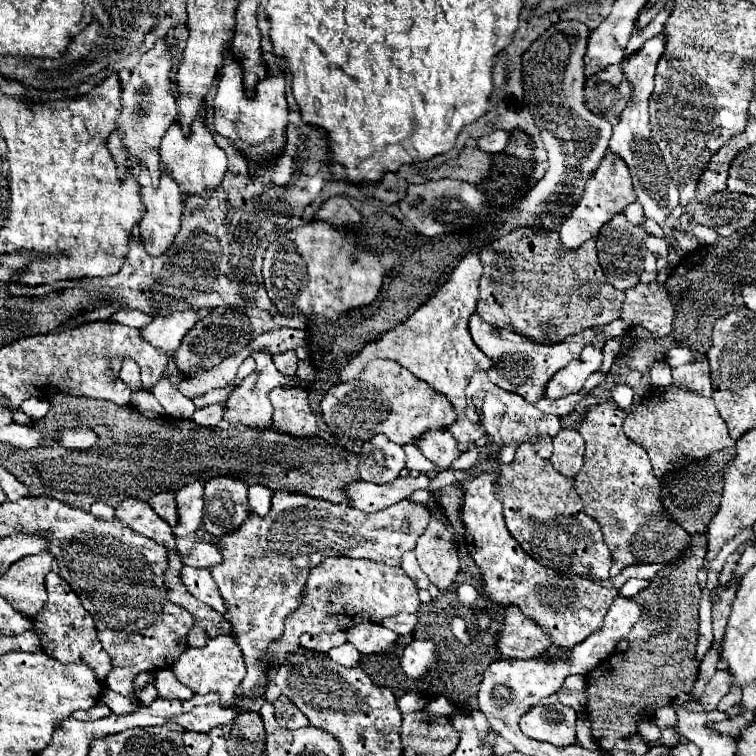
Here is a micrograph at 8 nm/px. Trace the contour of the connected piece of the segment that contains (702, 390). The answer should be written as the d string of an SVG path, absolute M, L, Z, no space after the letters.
M698 358L694 364L672 368L672 384L684 386L686 390L692 390L696 394L704 394L706 398L710 398L712 396L712 384L710 384L708 360Z

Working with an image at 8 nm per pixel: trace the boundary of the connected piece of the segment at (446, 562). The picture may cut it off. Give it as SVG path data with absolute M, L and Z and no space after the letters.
M432 514L426 532L416 542L416 558L432 584L440 590L448 588L460 566L454 528L450 524L442 524Z

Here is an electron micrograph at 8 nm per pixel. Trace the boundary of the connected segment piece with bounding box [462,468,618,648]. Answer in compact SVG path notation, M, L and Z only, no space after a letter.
M496 468L492 472L474 474L464 482L464 538L470 556L482 568L484 598L492 606L518 606L526 618L532 618L540 628L544 628L554 646L572 648L588 638L588 634L600 630L600 626L604 624L604 614L608 612L612 598L618 596L618 590L614 588L612 592L610 588L604 588L594 580L576 574L560 574L532 560L512 538L504 524L502 504L494 496L494 480L498 472L500 470Z

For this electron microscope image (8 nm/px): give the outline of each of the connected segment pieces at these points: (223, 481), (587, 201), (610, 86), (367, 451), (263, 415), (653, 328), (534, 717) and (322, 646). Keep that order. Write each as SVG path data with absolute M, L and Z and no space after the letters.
M232 476L210 478L204 484L204 528L212 536L226 534L248 516L248 486Z
M608 152L600 166L596 168L596 174L592 178L588 178L584 194L578 202L578 206L574 206L572 214L568 218L564 218L562 226L560 226L560 240L564 248L578 248L582 246L588 238L596 236L598 230L602 228L602 224L606 224L608 220L612 220L614 214L624 212L628 204L632 204L636 200L636 194L632 190L632 180L628 174L628 166L624 166L624 162L620 162L620 158L616 158L616 154Z
M608 66L598 74L586 78L584 98L592 114L606 118L612 126L618 124L618 118L630 98L630 82L622 74L620 66Z
M376 434L360 448L360 476L366 482L386 484L400 476L400 470L406 466L406 454L402 446Z
M260 350L260 354L252 354L252 358L256 360L256 372L252 372L250 376L246 376L232 392L226 400L222 400L224 404L224 422L228 422L228 426L236 428L236 430L266 430L272 424L272 404L268 400L268 392L272 388L278 386L300 386L300 378L298 376L286 376L282 372L276 370L272 358L268 358L268 354L264 354L264 350Z
M658 282L628 288L622 304L622 318L628 326L642 324L652 334L670 334L674 308L670 304L668 290Z
M540 704L520 718L520 730L534 740L568 746L574 744L576 736L576 712L564 704Z
M344 630L332 632L332 634L324 632L324 634L316 634L316 636L312 636L312 634L302 634L302 636L300 636L300 644L302 644L304 648L316 650L316 652L328 652L330 648L340 646L340 644L344 644L344 642L346 642L346 632L344 632Z

